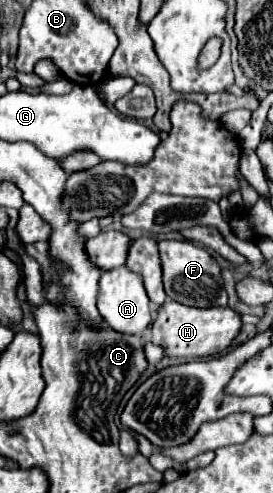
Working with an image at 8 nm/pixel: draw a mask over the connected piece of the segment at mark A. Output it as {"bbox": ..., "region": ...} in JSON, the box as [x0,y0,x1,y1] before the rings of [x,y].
{"bbox":[97,266,151,334],"region":[[[125,266],[101,274],[97,308],[103,320],[107,322],[107,326],[123,334],[141,334],[151,322],[151,308],[149,308],[147,292],[143,288],[143,280],[135,272],[129,272]]]}

